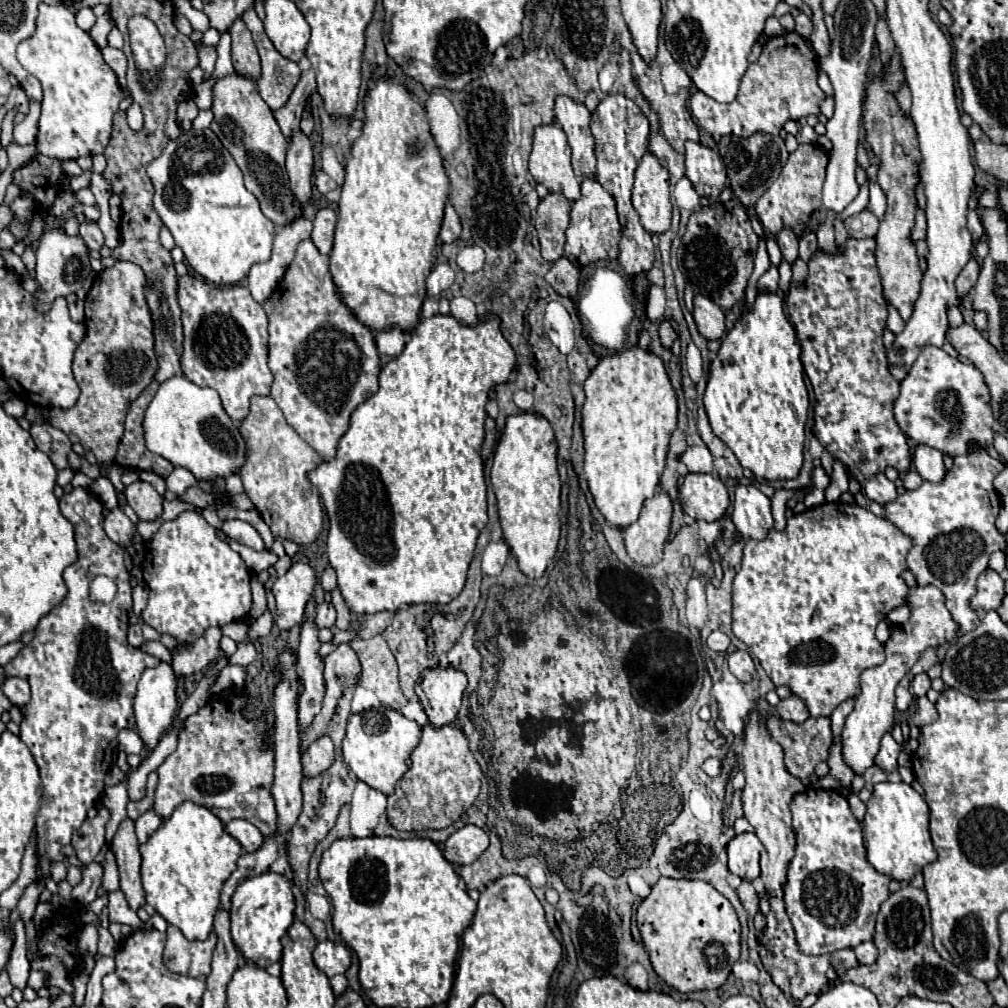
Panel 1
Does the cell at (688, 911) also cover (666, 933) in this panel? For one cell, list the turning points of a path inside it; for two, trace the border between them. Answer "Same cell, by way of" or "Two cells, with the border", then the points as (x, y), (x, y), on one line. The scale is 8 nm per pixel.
Same cell, by way of (676, 917)

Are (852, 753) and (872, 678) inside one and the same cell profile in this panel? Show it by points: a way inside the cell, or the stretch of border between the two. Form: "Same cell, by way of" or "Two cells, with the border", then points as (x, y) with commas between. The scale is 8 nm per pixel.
Same cell, by way of (856, 748)

